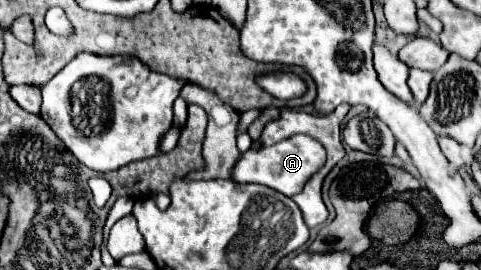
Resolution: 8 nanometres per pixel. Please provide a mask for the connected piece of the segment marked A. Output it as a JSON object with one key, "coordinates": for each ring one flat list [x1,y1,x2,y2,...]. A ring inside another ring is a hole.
{"coordinates":[[296,134,288,140,282,140,274,146,264,146,264,148,250,148,248,152,244,152,236,166,232,168,232,180,236,182,258,182,264,186,272,186,274,190,282,192,284,196,294,196,298,192,302,192,304,184,310,180,310,176,314,176,314,172,318,172,326,162,326,150,324,146,320,146,318,140,314,140,312,136,306,134]]}

